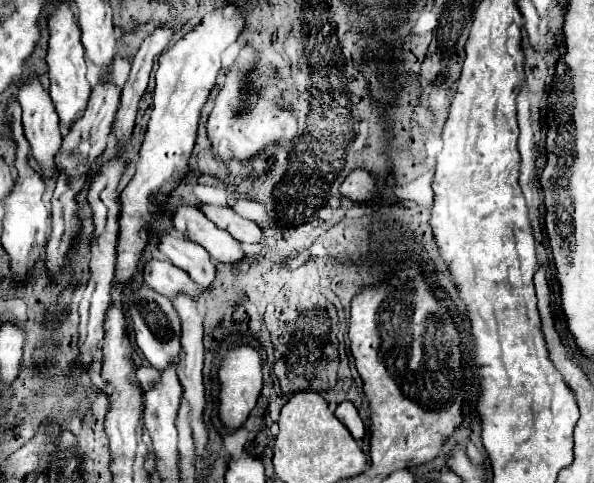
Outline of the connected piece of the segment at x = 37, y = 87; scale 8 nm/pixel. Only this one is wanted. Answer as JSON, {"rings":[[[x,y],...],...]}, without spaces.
{"rings":[[[33,78],[31,82],[27,82],[19,96],[17,96],[21,108],[23,108],[23,130],[25,130],[25,138],[29,140],[31,144],[31,152],[33,152],[33,158],[37,160],[37,164],[41,166],[41,170],[45,172],[45,176],[49,180],[57,180],[57,164],[55,164],[55,154],[57,154],[57,148],[61,148],[61,142],[63,142],[63,136],[59,132],[59,118],[57,118],[57,112],[55,112],[55,106],[49,98],[49,94],[45,92],[45,88],[41,86],[41,82],[37,78]]]}

